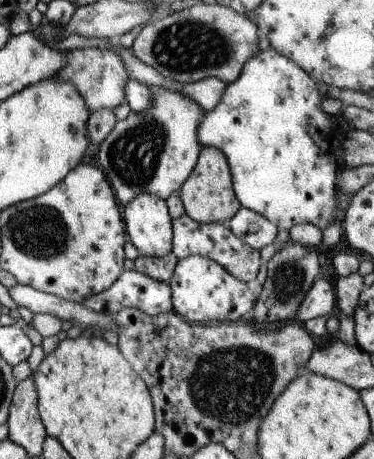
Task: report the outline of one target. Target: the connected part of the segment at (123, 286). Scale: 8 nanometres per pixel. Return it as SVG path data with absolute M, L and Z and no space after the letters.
M122 270L116 281L108 289L88 297L85 305L90 310L106 315L114 315L118 310L132 308L149 316L161 316L173 311L171 291L166 282L138 273L136 270Z

